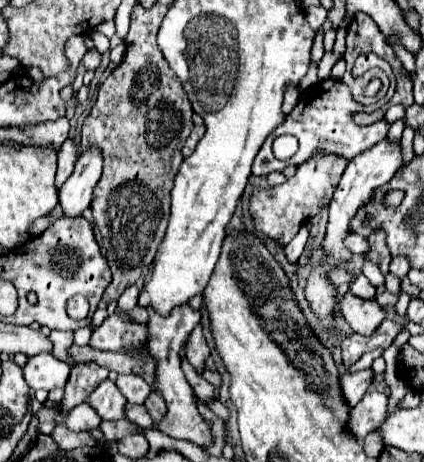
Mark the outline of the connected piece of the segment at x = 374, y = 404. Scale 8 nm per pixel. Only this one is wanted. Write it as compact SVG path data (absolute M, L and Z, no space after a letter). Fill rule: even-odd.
M369 391L349 413L349 431L363 441L363 437L379 427L389 415L389 395Z

